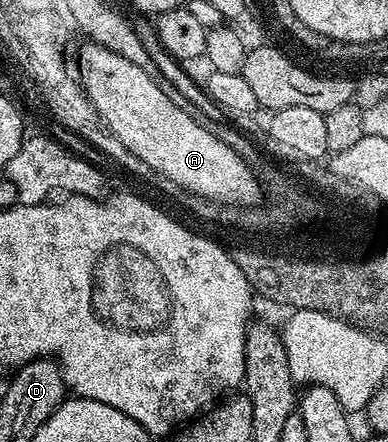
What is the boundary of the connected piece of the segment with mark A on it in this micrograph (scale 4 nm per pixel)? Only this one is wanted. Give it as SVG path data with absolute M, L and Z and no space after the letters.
M87 41L84 44L79 51L79 65L77 64L79 81L89 101L95 106L99 121L130 153L145 161L156 176L175 181L184 190L199 194L201 198L243 207L260 202L259 178L248 169L245 161L241 161L241 157L237 157L237 153L233 153L233 149L229 149L229 145L213 137L209 129L201 129L201 125L197 125L197 121L193 121L193 117L186 115L182 109L177 109L177 105L173 105L173 101L169 101L169 97L165 97L165 93L161 93L161 89L153 85L153 77L147 76L142 69L137 69L133 61L125 61L125 57L96 43Z

